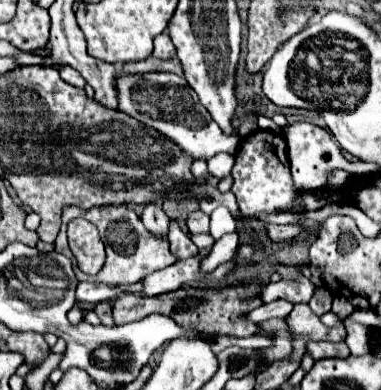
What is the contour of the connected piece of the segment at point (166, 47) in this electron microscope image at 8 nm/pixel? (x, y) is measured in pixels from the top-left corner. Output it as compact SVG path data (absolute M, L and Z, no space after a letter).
M162 32L158 38L154 38L154 52L152 54L156 58L174 58L176 56L176 48L166 32Z

